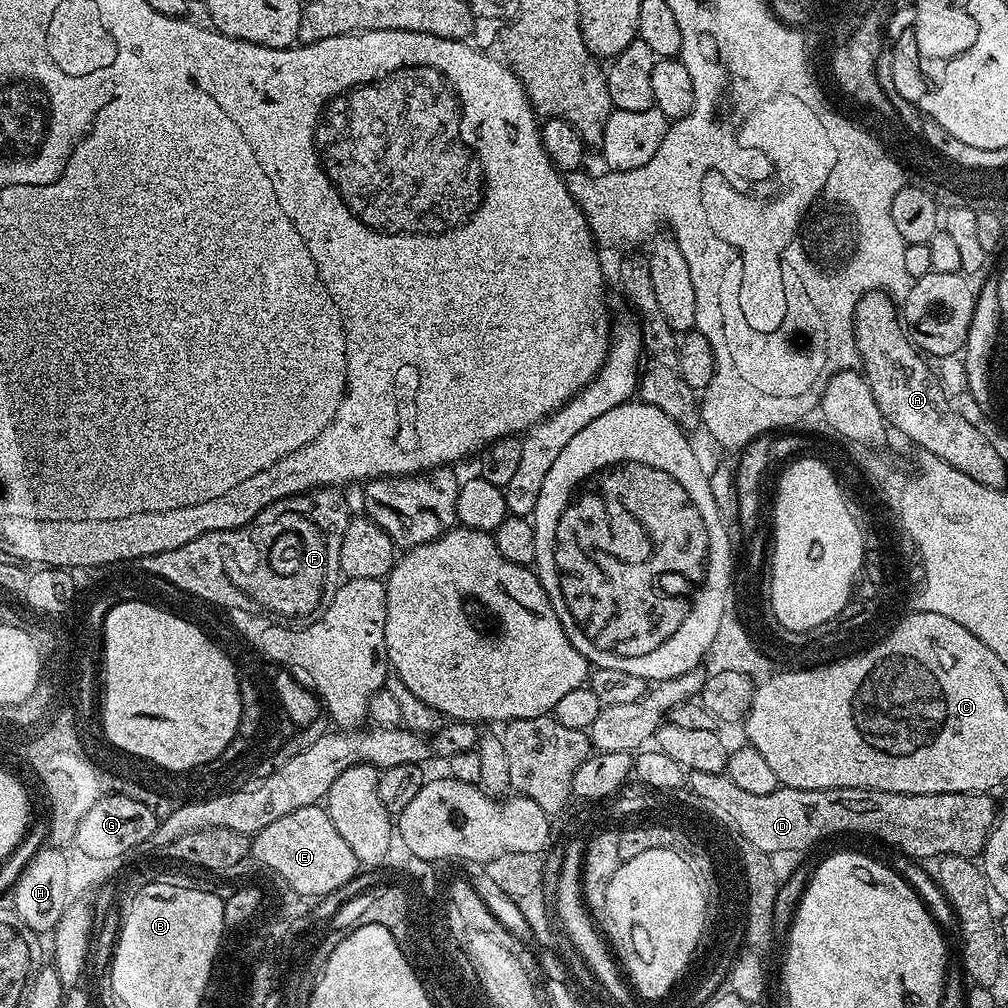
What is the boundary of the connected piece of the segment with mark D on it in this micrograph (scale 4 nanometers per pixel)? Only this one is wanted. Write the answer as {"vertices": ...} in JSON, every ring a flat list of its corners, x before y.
{"vertices":[[693,772,687,777,687,787,690,791,702,798,703,801,710,802,725,819,730,826,739,826,744,835,752,840,753,844,758,844,760,848,778,849,778,848,797,848,803,847,806,844,819,845,821,840,827,836,836,836,839,832,857,832,860,836,873,836,876,840,881,840,884,844,893,844,898,851,904,856,913,856,917,862,923,862,934,858,935,856,966,856,976,858,983,853,988,834,996,825,996,817,998,815,997,801,992,801,993,798,987,792,947,792,946,794,894,794,893,792,883,792,882,790,870,790,869,788,819,788,818,790,802,790,801,788,785,788,777,786,770,794,750,794,746,790,734,786,734,782,724,772,715,772,714,774,706,774,705,772]]}

